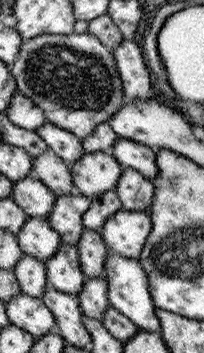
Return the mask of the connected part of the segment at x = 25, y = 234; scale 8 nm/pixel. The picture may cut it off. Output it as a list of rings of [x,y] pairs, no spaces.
[[[29,217],[17,233],[16,242],[20,250],[42,263],[52,258],[63,244],[56,232],[49,228],[47,221],[36,217]]]

